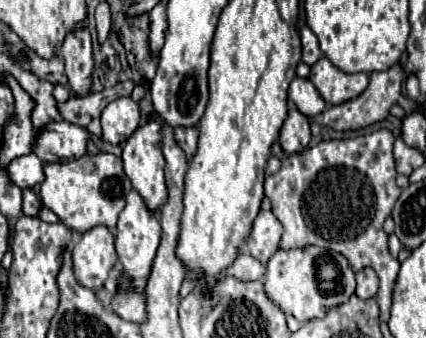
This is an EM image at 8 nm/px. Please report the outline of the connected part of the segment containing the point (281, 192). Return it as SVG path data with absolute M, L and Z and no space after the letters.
M376 130L352 140L320 142L302 154L284 156L282 168L266 176L264 184L272 212L284 226L280 248L320 246L344 254L356 272L368 266L374 268L380 278L376 302L380 306L380 320L384 322L390 316L392 286L400 268L400 262L388 252L388 234L382 230L400 196L392 144L394 136L390 130Z

